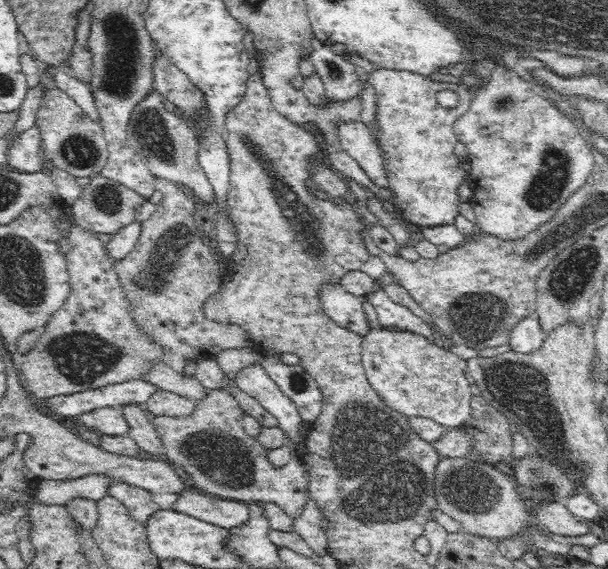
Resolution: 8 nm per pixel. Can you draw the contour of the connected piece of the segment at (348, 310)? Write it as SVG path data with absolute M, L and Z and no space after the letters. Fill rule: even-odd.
M324 283L319 298L324 313L337 325L358 334L369 333L370 327L363 312L365 307L362 296L349 293L341 283Z

